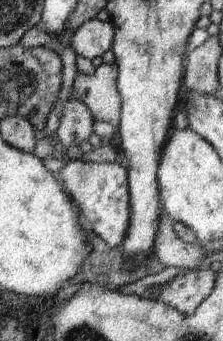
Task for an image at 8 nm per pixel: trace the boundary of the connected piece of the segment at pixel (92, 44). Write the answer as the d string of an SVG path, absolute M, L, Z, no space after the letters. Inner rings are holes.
M97 18L85 21L73 34L69 46L79 56L97 58L112 47L114 24Z

